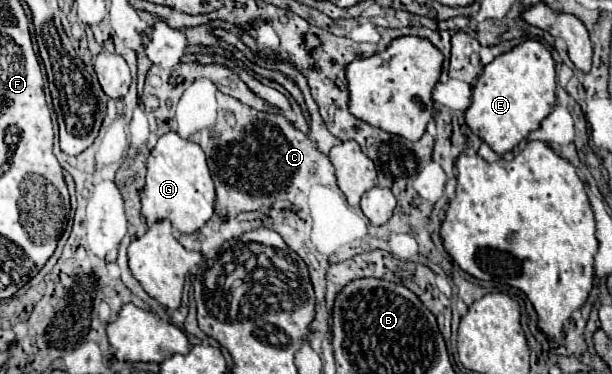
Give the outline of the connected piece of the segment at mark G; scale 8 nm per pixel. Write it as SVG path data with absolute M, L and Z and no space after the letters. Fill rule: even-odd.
M174 130L158 138L146 160L146 184L140 192L142 216L148 224L158 218L168 218L172 226L184 234L198 232L214 214L214 182L206 166L202 148L190 140L180 138Z

